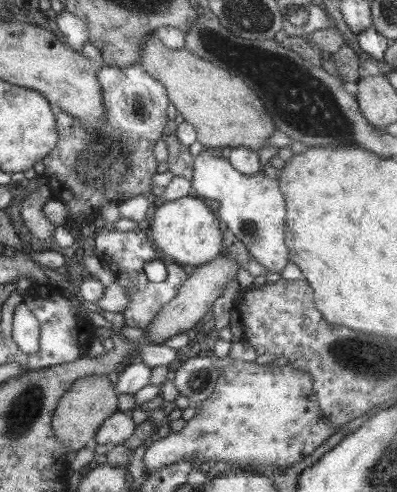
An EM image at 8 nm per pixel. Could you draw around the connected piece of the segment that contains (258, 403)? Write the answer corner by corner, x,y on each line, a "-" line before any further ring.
207,353
211,364
218,371
218,378
212,393
200,403
195,404
194,415
186,421
179,432
169,430
168,436
152,443
142,456
145,474
161,467
173,466
178,460
227,461
240,466
287,466
299,462
311,450
315,450
333,430
327,426
320,412
319,404
312,388
312,378
302,370
293,368
288,363
281,367
256,365
253,361
231,361
229,357
216,358

